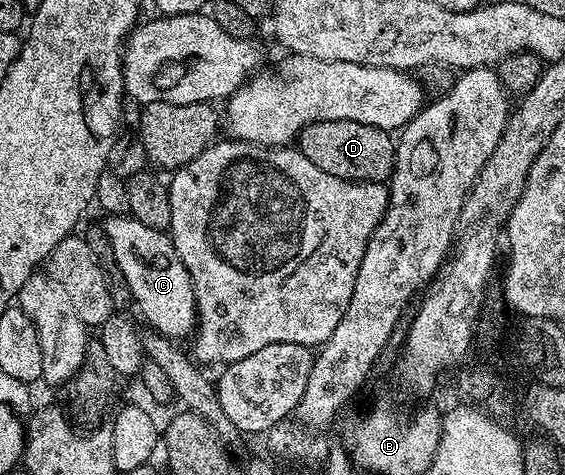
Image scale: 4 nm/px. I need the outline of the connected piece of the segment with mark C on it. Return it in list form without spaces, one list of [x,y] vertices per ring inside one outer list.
[[[131,214],[110,215],[103,220],[103,229],[123,276],[129,285],[133,300],[139,305],[144,319],[155,334],[165,337],[191,336],[196,330],[196,298],[194,285],[186,265],[178,257],[171,234],[150,229]]]

